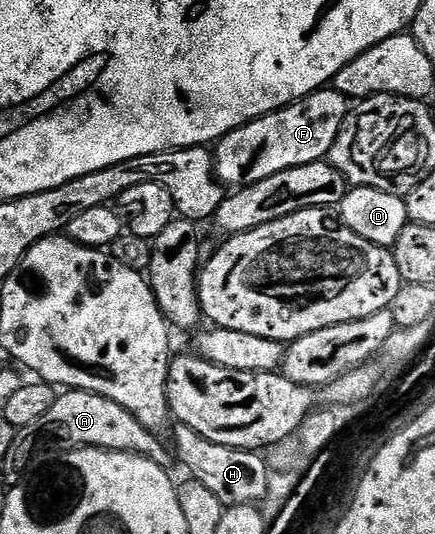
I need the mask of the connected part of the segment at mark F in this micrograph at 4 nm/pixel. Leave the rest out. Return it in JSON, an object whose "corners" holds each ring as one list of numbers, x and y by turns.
{"corners":[[335,88,316,90,291,106,275,110,234,132,214,146,216,177,228,188,258,184,266,176,327,159,350,109,350,100]]}

